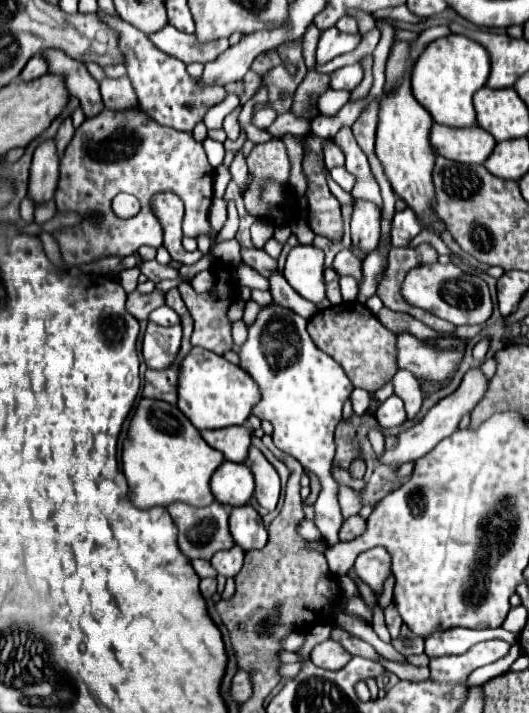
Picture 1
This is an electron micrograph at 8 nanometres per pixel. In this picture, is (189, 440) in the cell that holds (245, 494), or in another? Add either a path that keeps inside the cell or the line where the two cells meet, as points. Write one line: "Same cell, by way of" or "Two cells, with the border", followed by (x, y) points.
Two cells, with the border (215, 501), (212, 489), (210, 488), (210, 480), (216, 468), (219, 468), (220, 464), (223, 464), (225, 461)

